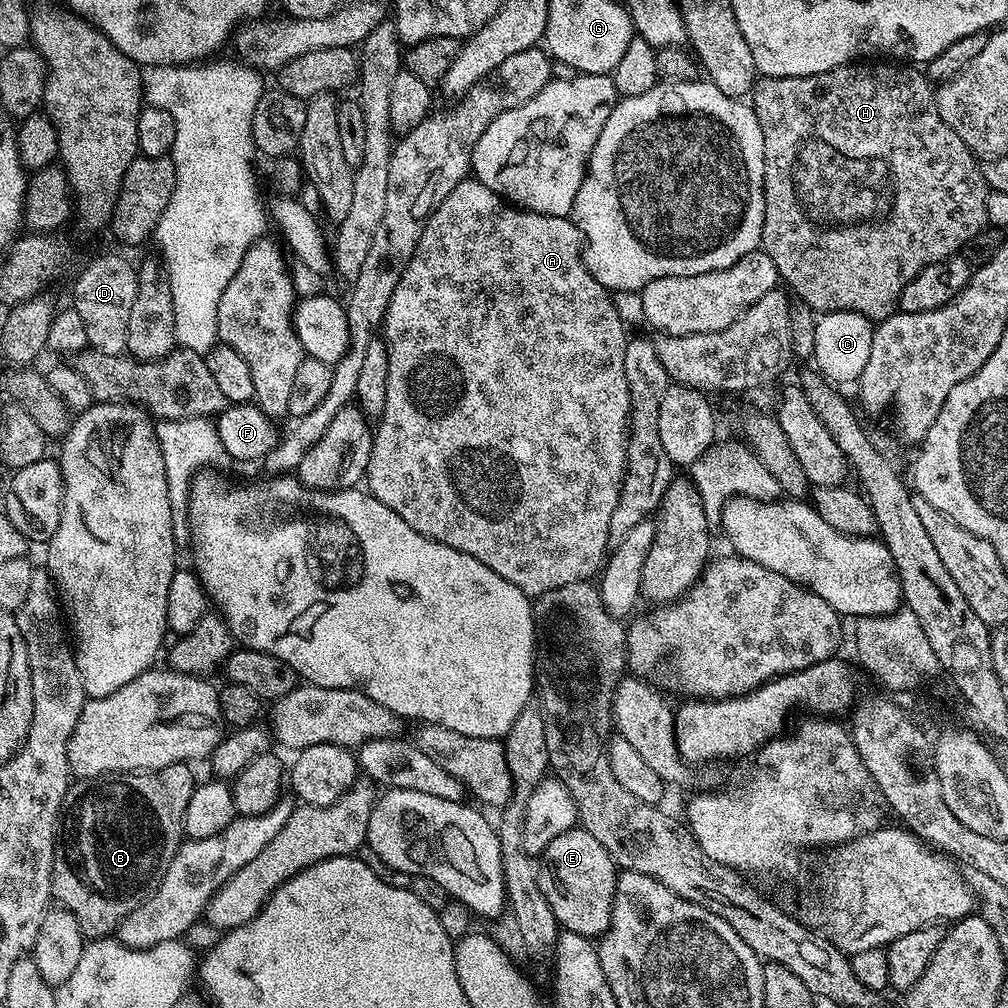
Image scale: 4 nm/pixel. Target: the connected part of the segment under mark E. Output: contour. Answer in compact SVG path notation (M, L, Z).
M583 826L566 830L550 842L538 860L538 886L554 910L561 929L583 938L599 938L608 931L612 921L612 903L616 893L618 869L611 854Z

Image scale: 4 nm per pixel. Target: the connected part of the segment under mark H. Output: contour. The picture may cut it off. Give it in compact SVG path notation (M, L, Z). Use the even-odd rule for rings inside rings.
M853 62L838 66L834 70L826 70L822 74L810 74L809 76L760 76L755 81L750 93L750 103L756 112L758 122L762 126L762 138L764 139L764 225L762 226L762 251L774 262L777 277L793 293L796 291L800 295L797 296L799 303L809 304L812 311L817 314L825 312L857 312L866 317L867 320L879 322L897 311L902 290L906 286L906 282L910 282L910 278L914 278L914 274L921 272L928 264L933 264L939 260L946 260L949 256L957 255L963 249L964 244L970 242L970 238L974 238L974 234L978 234L986 227L988 224L988 219L986 218L986 198L990 189L984 180L981 165L976 165L979 164L977 157L973 156L972 151L966 146L966 142L962 142L962 138L958 138L958 134L954 134L954 130L950 130L950 126L946 126L946 122L942 122L942 114L938 114L938 106L936 105L936 93L927 75L919 67L909 66L904 62L872 62L869 64L872 64L869 68L859 68L861 65Z

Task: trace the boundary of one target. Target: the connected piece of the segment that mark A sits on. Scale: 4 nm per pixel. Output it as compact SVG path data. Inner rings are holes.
M475 178L458 182L458 186L454 186L454 190L450 190L447 198L424 221L424 229L418 238L418 246L414 250L414 258L410 258L406 267L400 269L400 281L384 314L382 339L388 349L386 402L384 403L384 411L378 417L380 425L375 425L372 437L372 453L366 473L367 491L371 492L374 498L378 498L378 502L390 506L390 510L394 510L394 514L398 514L398 518L402 518L402 522L406 522L406 526L418 530L418 534L442 542L454 550L462 550L462 554L470 554L470 558L478 558L478 562L490 566L490 570L494 570L494 574L502 574L502 578L506 578L506 582L514 582L514 586L518 586L518 590L522 590L530 598L546 594L558 586L570 586L570 582L591 581L603 569L604 561L610 551L608 543L610 518L614 514L614 506L618 506L618 498L626 470L626 454L628 453L630 390L624 373L624 359L626 358L626 346L630 336L629 333L624 333L624 320L620 317L620 312L616 309L616 304L612 299L614 299L613 293L604 288L602 282L598 282L598 278L594 278L594 274L590 274L590 270L585 266L584 245L580 230L569 217L525 212L523 208L509 204L504 197L498 195L494 190L482 186L482 182Z

